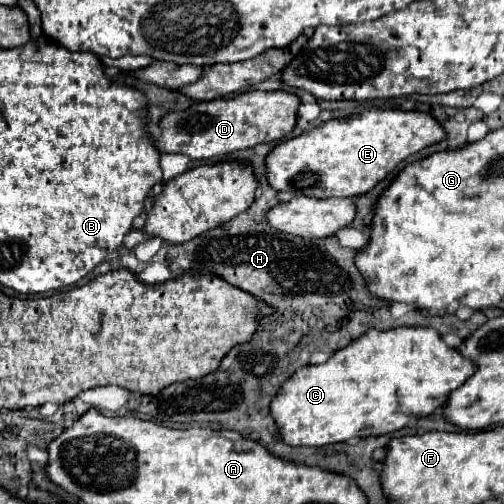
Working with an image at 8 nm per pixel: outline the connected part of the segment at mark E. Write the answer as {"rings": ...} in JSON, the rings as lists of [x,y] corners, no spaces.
{"rings":[[[367,109],[343,119],[329,119],[309,133],[275,145],[265,157],[265,177],[275,191],[291,191],[315,199],[353,199],[373,189],[403,159],[441,139],[445,139],[445,131],[429,113]]]}

